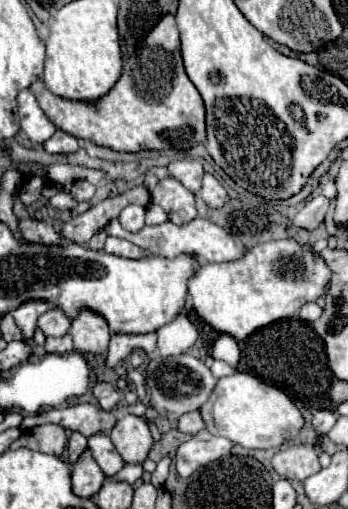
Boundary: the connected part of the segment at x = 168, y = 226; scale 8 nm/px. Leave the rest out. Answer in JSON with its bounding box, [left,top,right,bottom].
[104,217,244,265]

